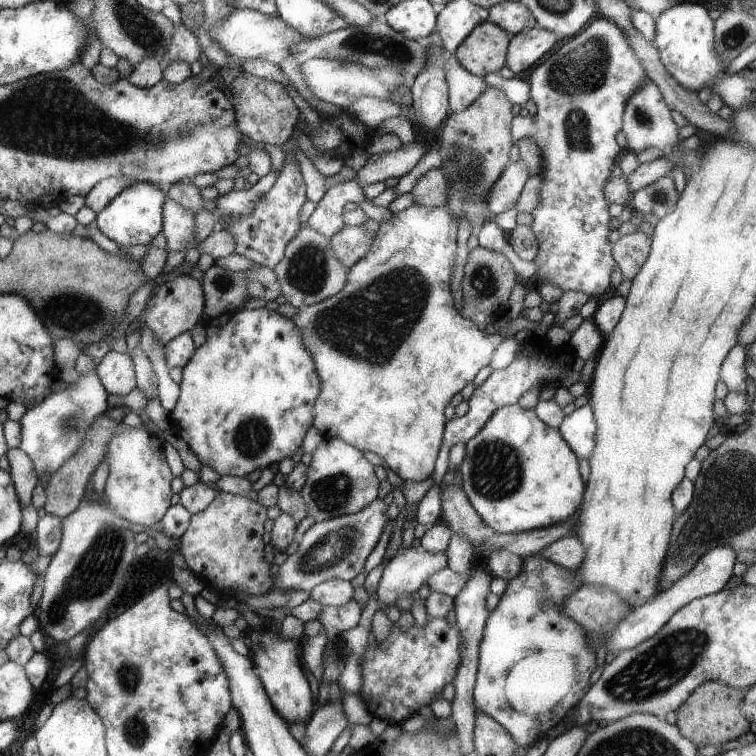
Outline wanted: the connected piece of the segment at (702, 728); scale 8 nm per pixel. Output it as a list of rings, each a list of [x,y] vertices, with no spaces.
[[[716,681],[704,682],[676,710],[678,719],[675,724],[680,728],[680,732],[698,748],[700,746],[718,746],[719,743],[726,744],[730,740],[740,739],[742,734],[746,734],[753,728],[751,722],[742,716],[740,702],[742,702],[740,689]]]

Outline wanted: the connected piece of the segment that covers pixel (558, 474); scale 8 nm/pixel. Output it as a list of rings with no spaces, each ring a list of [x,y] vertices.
[[[517,403],[496,412],[483,429],[466,442],[458,474],[462,478],[463,491],[483,519],[484,525],[498,534],[514,534],[550,528],[578,513],[584,488],[587,488],[578,466],[580,464],[576,454],[562,438],[559,429],[546,426],[536,416],[534,409],[524,409]]]

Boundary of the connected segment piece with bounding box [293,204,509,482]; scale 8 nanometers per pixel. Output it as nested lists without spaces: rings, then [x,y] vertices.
[[[413,204],[400,212],[392,211],[390,220],[384,220],[379,225],[372,249],[362,260],[356,262],[349,269],[344,288],[338,294],[318,304],[300,308],[293,320],[296,322],[296,326],[300,328],[300,334],[303,335],[304,346],[312,352],[312,358],[316,362],[316,370],[319,371],[320,382],[323,383],[319,400],[315,404],[314,425],[316,430],[324,436],[324,439],[340,438],[358,450],[370,450],[370,452],[378,454],[386,466],[404,481],[420,482],[432,476],[432,472],[434,472],[434,464],[438,450],[440,450],[444,424],[446,424],[446,418],[444,418],[446,404],[452,400],[454,394],[461,392],[468,382],[472,382],[484,366],[490,364],[494,350],[509,337],[499,333],[487,334],[483,328],[477,327],[475,323],[464,320],[454,308],[452,290],[450,290],[450,276],[454,270],[454,258],[456,258],[456,250],[458,250],[459,221],[452,218],[452,210],[448,208],[448,204],[432,206],[432,208],[422,204]]]

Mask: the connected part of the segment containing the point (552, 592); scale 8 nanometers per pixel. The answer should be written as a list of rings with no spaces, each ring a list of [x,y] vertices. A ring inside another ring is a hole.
[[[534,554],[534,556],[524,559],[523,563],[524,566],[522,566],[520,574],[516,574],[512,580],[507,582],[507,587],[498,605],[490,612],[487,618],[483,639],[482,642],[480,642],[478,672],[476,673],[476,682],[474,685],[474,704],[477,712],[488,714],[490,718],[496,719],[496,722],[504,726],[519,747],[530,747],[546,737],[546,732],[562,722],[568,712],[582,700],[584,694],[591,688],[590,676],[597,666],[594,650],[592,650],[590,646],[586,648],[586,638],[582,636],[580,624],[576,622],[575,619],[568,618],[568,616],[564,614],[564,610],[562,610],[562,602],[581,587],[581,585],[576,582],[576,578],[574,578],[574,571],[568,570],[568,568],[564,568],[564,566],[558,566],[556,562],[550,562],[550,560],[542,558],[540,554]]]

